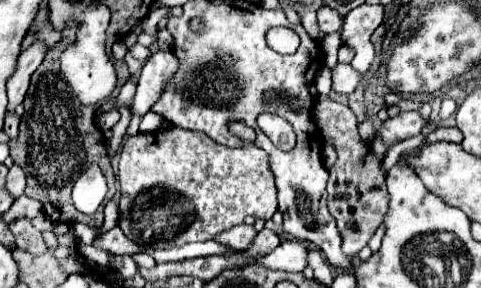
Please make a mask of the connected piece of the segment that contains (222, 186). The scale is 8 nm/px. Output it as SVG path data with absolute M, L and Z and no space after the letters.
M233 122L229 130L235 136L244 135L247 144L243 148L229 148L213 142L203 132L171 128L157 130L151 134L135 134L125 140L119 154L119 184L121 184L121 204L119 204L119 226L135 242L173 248L187 242L211 240L215 234L241 224L247 216L269 220L277 212L277 190L275 178L269 170L269 154L253 144L255 131L243 124Z

